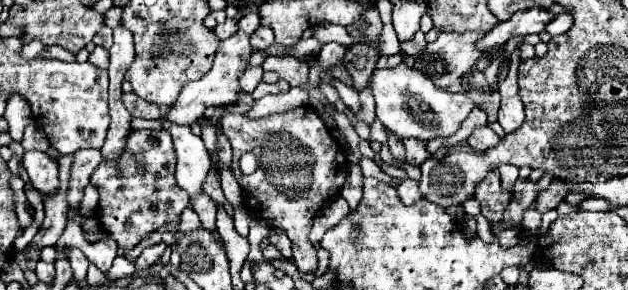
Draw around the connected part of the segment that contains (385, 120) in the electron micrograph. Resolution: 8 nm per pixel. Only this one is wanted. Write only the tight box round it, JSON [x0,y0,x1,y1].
[371,63,475,141]

